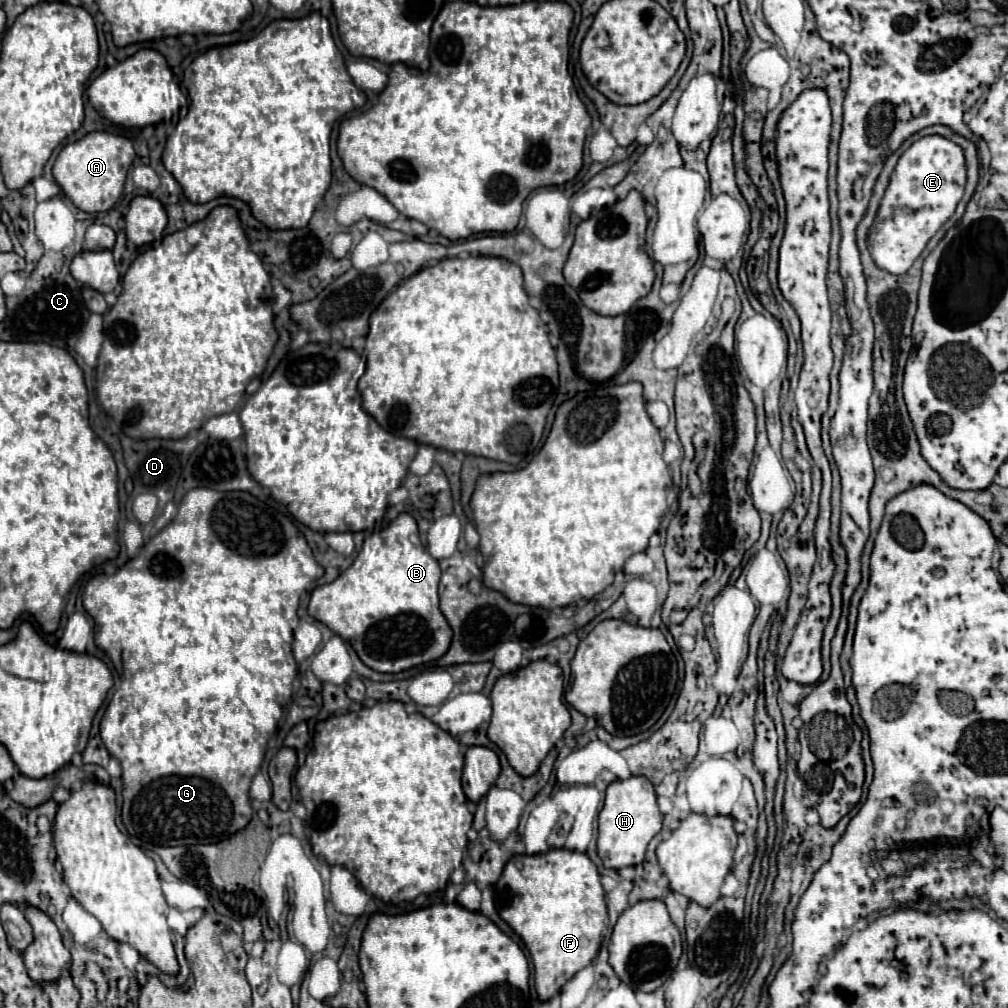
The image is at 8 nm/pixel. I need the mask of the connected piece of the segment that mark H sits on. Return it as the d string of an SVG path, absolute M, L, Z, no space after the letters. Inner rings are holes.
M631 776L627 780L615 780L607 788L603 810L599 812L599 836L597 836L597 854L603 860L605 868L625 868L637 866L645 860L645 850L649 840L661 830L661 812L657 808L657 796L643 776Z

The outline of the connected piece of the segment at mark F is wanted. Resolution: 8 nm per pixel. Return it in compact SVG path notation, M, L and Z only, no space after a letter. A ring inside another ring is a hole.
M565 848L549 850L547 854L537 854L537 856L527 856L527 854L513 856L507 862L495 886L495 908L529 950L535 968L537 996L543 1002L559 994L559 990L569 978L573 978L581 968L591 964L591 960L597 956L597 950L601 946L601 934L607 922L605 892L599 884L597 866L589 860L587 854L571 852Z

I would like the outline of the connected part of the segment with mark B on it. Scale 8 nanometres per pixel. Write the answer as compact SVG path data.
M399 514L387 528L365 538L355 562L337 580L313 590L309 600L309 616L347 640L365 666L377 672L403 672L441 658L451 644L453 630L439 608L439 576L441 570L437 560L419 540L417 522L409 514Z

